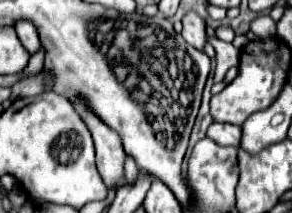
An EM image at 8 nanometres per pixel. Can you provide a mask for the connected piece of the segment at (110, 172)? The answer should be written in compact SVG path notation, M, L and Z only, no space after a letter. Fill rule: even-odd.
M78 107L78 113L82 115L84 123L88 125L94 145L96 145L96 165L100 171L100 177L106 185L106 189L114 189L118 191L126 181L124 181L124 149L120 143L120 137L104 123L100 123L100 119L96 119L96 115L88 115L88 111L84 111L84 107Z

